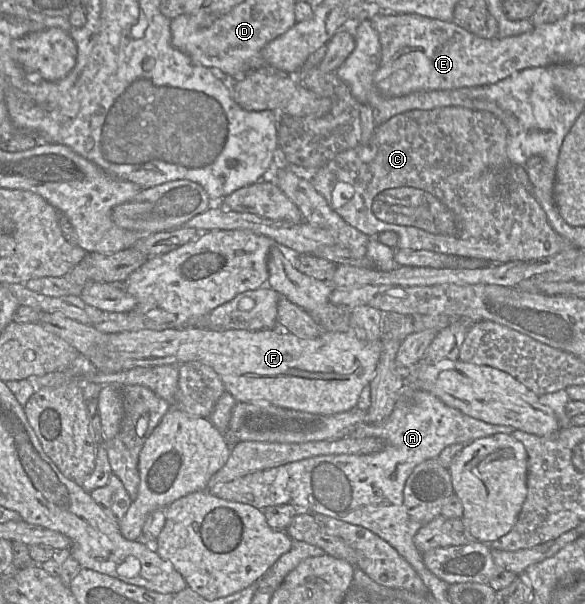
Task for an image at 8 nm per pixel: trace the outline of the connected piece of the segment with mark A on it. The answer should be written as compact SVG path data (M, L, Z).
M403 385L395 406L390 415L378 424L362 422L353 428L346 437L364 438L378 437L386 442L386 446L373 454L326 454L305 458L280 466L260 470L208 488L210 492L221 499L250 504L260 510L268 506L289 504L298 512L323 514L350 524L362 526L388 542L397 552L422 576L425 564L422 555L415 546L414 536L422 524L413 521L404 505L404 486L414 468L421 462L437 458L444 448L461 444L463 446L473 441L503 433L511 435L515 429L511 426L489 424L472 418L461 411L450 408L433 394Z

